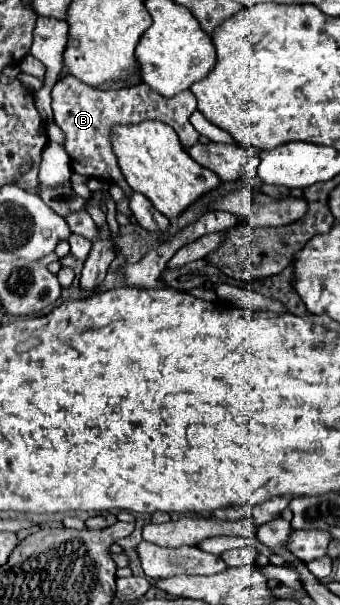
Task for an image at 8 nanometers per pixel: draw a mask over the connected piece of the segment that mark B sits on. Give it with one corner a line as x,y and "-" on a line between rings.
68,76
58,80
52,88
52,110
54,110
54,122
62,128
66,134
64,148
72,160
72,170
78,174
84,174
88,178
100,178
108,184
114,184
122,180
122,172
118,168
118,162
114,160
114,152
110,148
110,128
116,124
130,124
140,120
160,120
172,126
184,146
198,142
198,132
190,124
190,114
196,110
196,98
190,90
180,92
172,98
164,98
146,84
138,84
126,90
96,90
88,84
82,84
80,80
74,80
74,76

